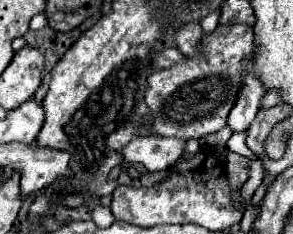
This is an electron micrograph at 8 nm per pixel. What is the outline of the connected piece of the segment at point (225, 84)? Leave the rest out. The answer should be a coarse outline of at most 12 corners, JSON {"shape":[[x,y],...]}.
{"shape":[[219,25],[209,59],[149,77],[149,133],[219,131],[253,27]]}

